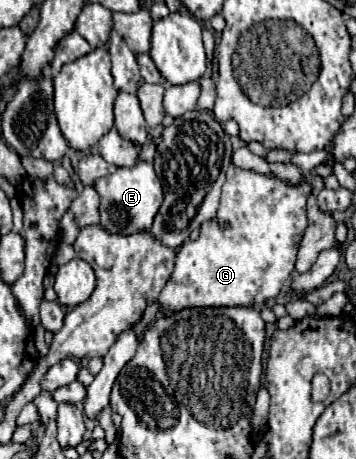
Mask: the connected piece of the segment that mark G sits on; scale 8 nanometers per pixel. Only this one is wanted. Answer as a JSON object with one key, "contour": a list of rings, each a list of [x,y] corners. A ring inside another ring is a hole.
{"contour":[[[230,166],[226,172],[226,184],[222,188],[218,216],[204,222],[198,240],[186,240],[176,252],[174,272],[160,292],[160,304],[164,312],[182,308],[206,308],[206,306],[252,306],[276,298],[282,286],[290,280],[296,264],[298,244],[308,226],[306,198],[312,186],[302,180],[300,184],[288,184],[270,174],[258,174],[254,170],[242,170]],[[220,220],[228,220],[230,228],[222,230]]]}

